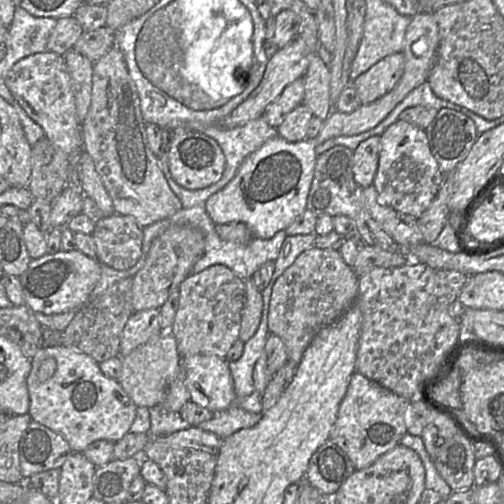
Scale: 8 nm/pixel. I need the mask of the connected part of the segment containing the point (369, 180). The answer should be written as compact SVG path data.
M372 136L361 142L353 151L353 176L364 188L373 184L378 169L380 136Z

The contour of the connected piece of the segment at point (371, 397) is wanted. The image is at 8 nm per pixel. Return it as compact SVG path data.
M355 371L340 403L330 439L346 453L355 470L369 467L379 456L398 445L408 432L406 410L410 402Z

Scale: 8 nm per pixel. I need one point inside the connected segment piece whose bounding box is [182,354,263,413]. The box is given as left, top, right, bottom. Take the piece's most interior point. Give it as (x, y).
(208, 379)

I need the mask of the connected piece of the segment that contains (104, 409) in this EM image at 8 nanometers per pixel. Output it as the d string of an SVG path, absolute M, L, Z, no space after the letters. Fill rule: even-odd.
M64 345L40 348L31 358L31 370L26 381L31 419L62 435L73 452L82 453L97 440L116 443L130 432L137 406L120 383L106 377L99 363L83 352ZM46 358L56 360L56 371L49 380L40 382L37 372Z

